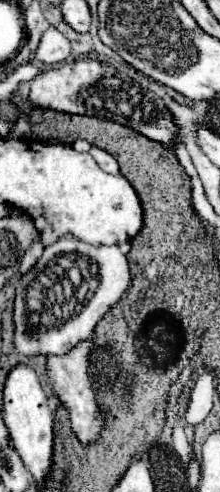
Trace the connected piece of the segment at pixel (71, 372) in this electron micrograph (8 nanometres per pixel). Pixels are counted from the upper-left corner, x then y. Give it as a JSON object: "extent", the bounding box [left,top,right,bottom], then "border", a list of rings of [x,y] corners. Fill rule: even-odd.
{"extent":[48,340,102,444],"border":[[[90,340],[80,342],[78,346],[74,346],[74,350],[70,350],[70,354],[62,358],[48,358],[48,380],[54,386],[60,402],[64,402],[64,406],[68,408],[72,430],[76,432],[78,440],[84,444],[98,438],[100,428],[102,428],[102,418],[98,414],[98,406],[94,400],[94,392],[92,392],[92,382],[86,372],[88,354],[90,354]]]}

